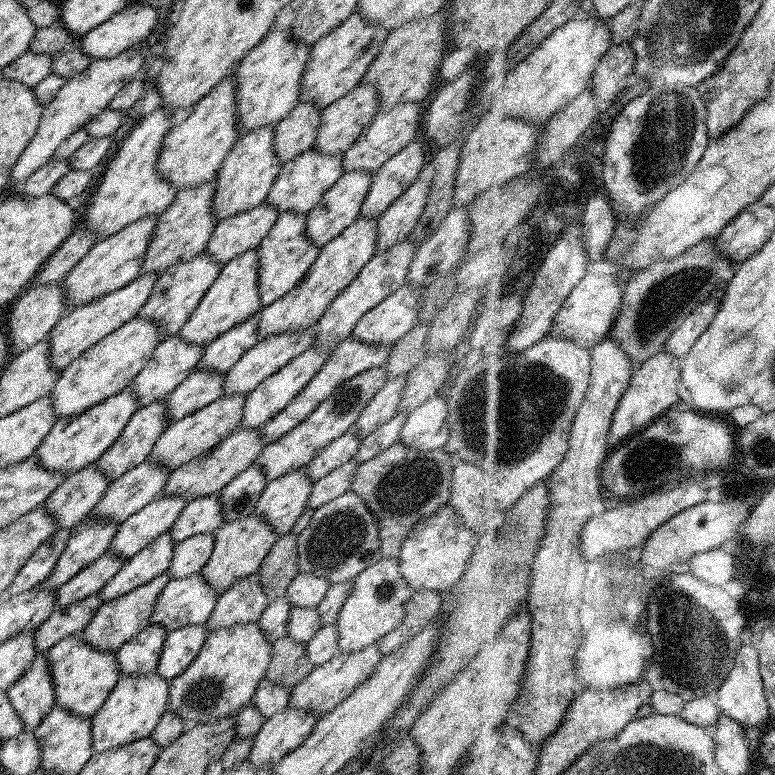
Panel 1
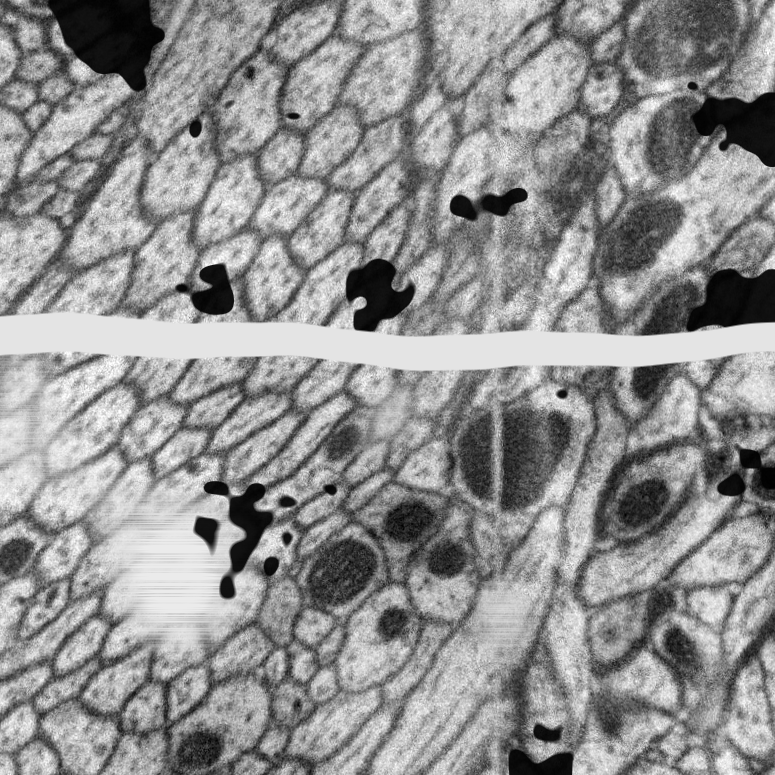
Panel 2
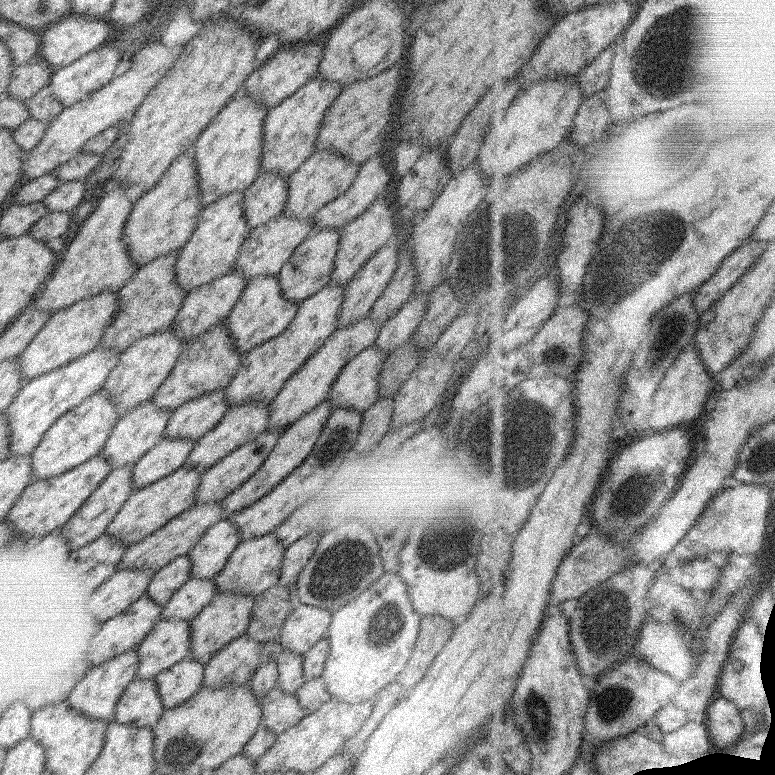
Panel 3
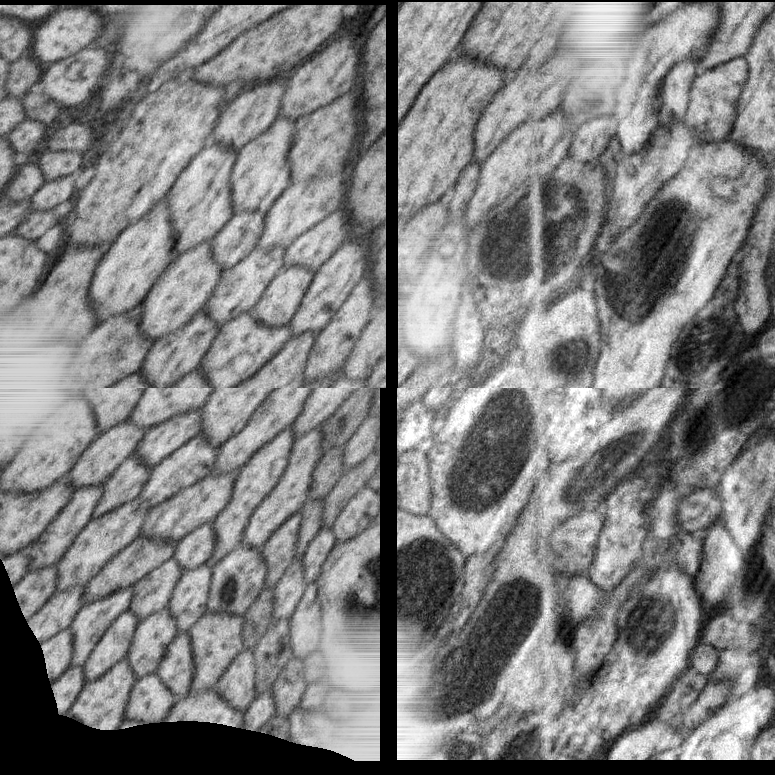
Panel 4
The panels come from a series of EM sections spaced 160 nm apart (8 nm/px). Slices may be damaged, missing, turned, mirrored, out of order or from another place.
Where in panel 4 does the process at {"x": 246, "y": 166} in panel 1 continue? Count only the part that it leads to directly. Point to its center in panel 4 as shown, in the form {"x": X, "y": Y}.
{"x": 184, "y": 290}

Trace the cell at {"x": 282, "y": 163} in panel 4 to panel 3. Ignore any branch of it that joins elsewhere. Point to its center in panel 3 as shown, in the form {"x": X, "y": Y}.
{"x": 290, "y": 130}

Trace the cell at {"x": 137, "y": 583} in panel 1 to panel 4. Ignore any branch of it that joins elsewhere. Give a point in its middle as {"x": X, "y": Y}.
{"x": 113, "y": 648}

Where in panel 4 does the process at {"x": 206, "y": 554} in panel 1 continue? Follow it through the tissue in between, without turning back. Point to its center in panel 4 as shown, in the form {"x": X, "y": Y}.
{"x": 189, "y": 602}

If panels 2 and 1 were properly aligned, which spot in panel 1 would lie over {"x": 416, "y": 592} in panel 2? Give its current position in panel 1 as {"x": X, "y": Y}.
{"x": 408, "y": 562}

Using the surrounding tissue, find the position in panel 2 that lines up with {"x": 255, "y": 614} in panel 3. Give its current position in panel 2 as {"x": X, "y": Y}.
{"x": 255, "y": 619}

